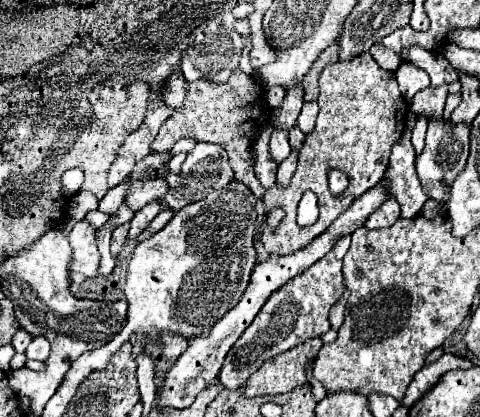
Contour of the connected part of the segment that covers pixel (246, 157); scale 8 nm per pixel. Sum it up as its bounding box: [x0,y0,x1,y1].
[152,68,270,198]

